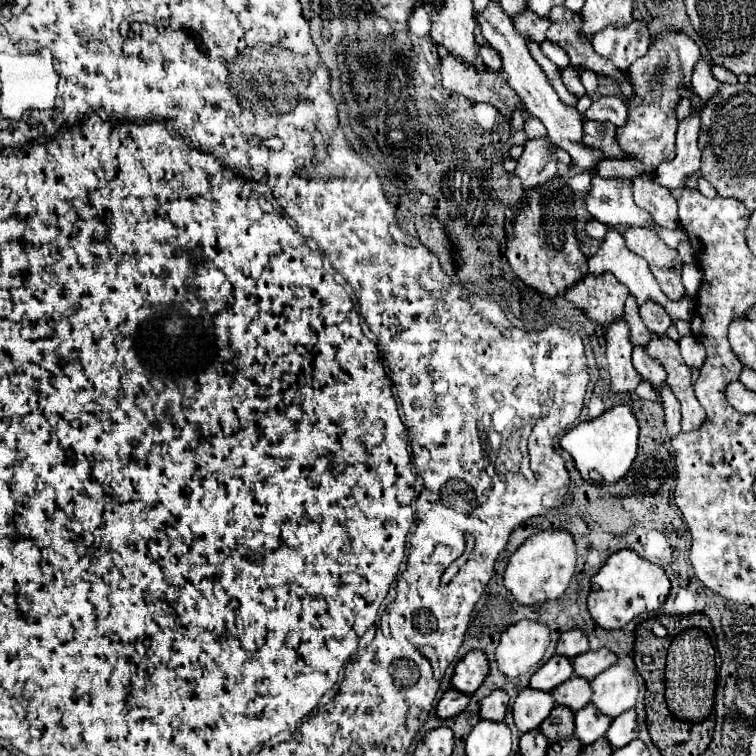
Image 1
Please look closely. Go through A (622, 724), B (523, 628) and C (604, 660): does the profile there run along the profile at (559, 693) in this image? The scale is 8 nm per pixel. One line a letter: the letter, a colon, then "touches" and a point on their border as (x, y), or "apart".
A: apart
B: apart
C: touches (581, 677)

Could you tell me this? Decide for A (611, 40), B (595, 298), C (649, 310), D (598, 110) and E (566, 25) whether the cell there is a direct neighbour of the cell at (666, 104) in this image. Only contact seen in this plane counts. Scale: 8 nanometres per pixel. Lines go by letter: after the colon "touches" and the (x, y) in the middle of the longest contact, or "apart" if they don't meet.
A: touches (640, 56)
B: apart
C: apart
D: touches (628, 114)
E: touches (632, 86)

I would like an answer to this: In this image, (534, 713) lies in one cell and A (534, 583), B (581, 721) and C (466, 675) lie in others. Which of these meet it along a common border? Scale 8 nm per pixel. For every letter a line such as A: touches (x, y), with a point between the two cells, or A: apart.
A: apart
B: apart
C: apart

